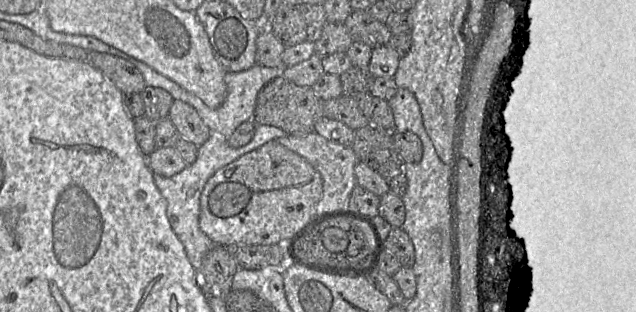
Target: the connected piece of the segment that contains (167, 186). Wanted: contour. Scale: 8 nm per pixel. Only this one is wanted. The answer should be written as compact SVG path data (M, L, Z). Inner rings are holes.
M257 125L254 137L243 147L233 148L227 144L227 139L212 135L205 143L198 147L196 160L172 177L153 174L155 184L167 202L167 218L181 241L186 255L196 269L200 267L204 256L214 247L214 243L201 231L199 227L200 197L206 182L220 168L230 164L239 157L256 150L269 141L281 139L285 132L279 128Z

